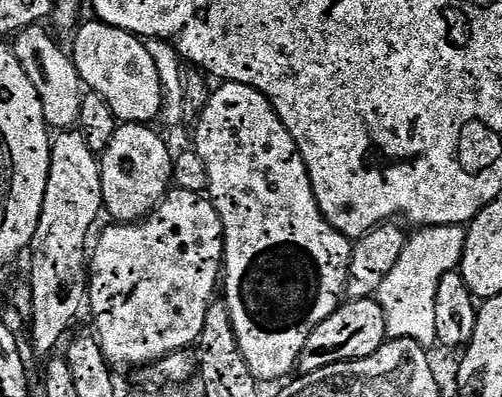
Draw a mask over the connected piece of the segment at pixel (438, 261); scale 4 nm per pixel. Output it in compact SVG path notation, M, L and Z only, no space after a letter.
M451 232L443 251L435 250L428 256L427 262L411 263L410 249L403 250L397 260L392 273L385 276L377 291L377 301L387 317L387 332L391 338L411 338L414 342L426 343L429 338L429 296L435 293L435 282L411 282L411 273L427 274L432 270L435 276L448 274L450 270L458 267L460 258L463 257L463 244L467 239L466 233Z

